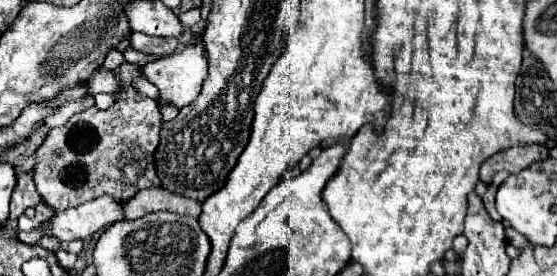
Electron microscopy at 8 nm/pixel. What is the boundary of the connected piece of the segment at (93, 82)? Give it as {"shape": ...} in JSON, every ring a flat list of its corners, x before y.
{"shape":[[106,68,96,70,96,74,92,74,92,78,88,80,88,94,90,96,94,96,98,92,112,92,112,94,116,94,116,92,120,92,120,88,122,88,122,84,116,78,116,74,106,70]]}

